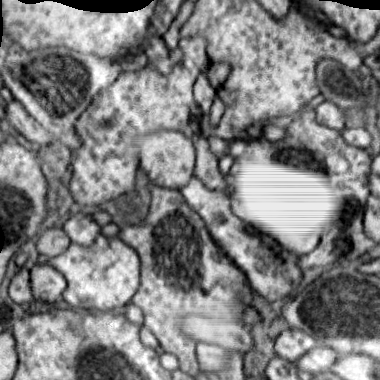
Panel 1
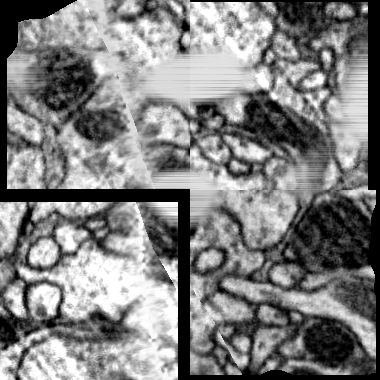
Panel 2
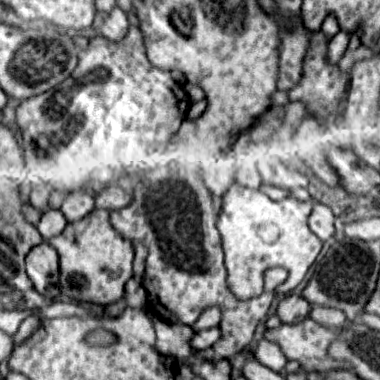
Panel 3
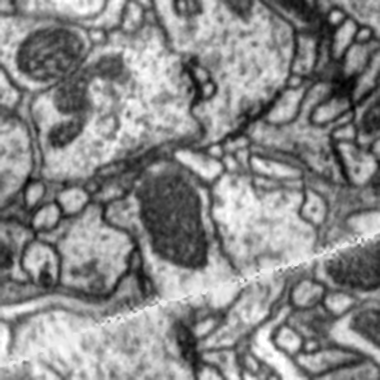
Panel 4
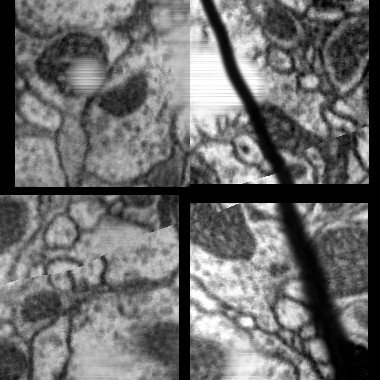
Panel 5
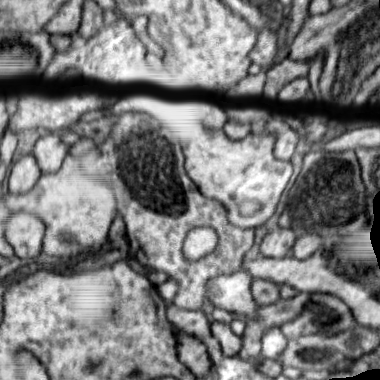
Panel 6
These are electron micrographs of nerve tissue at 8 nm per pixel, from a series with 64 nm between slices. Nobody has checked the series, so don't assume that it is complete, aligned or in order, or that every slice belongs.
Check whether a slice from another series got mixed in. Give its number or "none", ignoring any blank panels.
none

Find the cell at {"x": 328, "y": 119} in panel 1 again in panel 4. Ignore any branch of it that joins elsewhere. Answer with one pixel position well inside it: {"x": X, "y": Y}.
{"x": 306, "y": 59}

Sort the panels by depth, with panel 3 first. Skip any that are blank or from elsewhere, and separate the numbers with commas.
3, 4, 6, 2, 5, 1

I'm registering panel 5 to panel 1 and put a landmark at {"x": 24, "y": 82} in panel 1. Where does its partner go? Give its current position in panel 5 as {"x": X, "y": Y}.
{"x": 41, "y": 70}

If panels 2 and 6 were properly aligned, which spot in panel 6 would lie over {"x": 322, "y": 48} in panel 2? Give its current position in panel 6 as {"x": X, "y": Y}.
{"x": 308, "y": 49}

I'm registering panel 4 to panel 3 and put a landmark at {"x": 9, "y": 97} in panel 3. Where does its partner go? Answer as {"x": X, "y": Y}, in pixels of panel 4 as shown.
{"x": 18, "y": 88}

